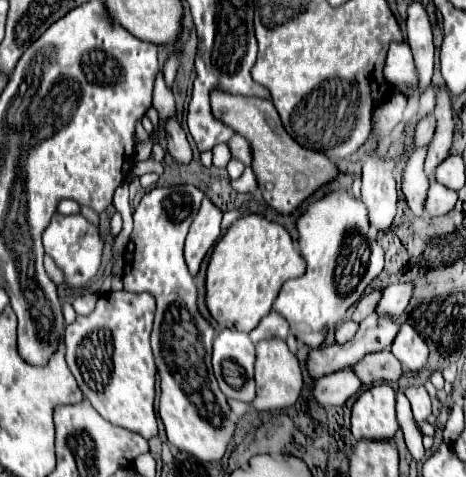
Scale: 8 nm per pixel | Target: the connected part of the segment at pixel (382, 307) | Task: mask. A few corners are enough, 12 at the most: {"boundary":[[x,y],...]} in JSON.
{"boundary":[[412,282],[382,290],[378,312],[400,316],[412,298]]}

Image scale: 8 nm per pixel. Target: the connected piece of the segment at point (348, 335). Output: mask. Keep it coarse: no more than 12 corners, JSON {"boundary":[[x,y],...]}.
{"boundary":[[344,322],[336,330],[336,340],[348,342],[358,332],[356,322]]}

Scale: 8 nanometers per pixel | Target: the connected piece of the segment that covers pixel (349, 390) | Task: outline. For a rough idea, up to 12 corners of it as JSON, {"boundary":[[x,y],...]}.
{"boundary":[[354,368],[318,378],[314,396],[322,406],[342,406],[362,382]]}

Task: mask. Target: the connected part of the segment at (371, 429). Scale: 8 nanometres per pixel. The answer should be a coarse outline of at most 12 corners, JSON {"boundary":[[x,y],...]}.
{"boundary":[[376,384],[352,406],[356,440],[392,440],[394,390]]}

